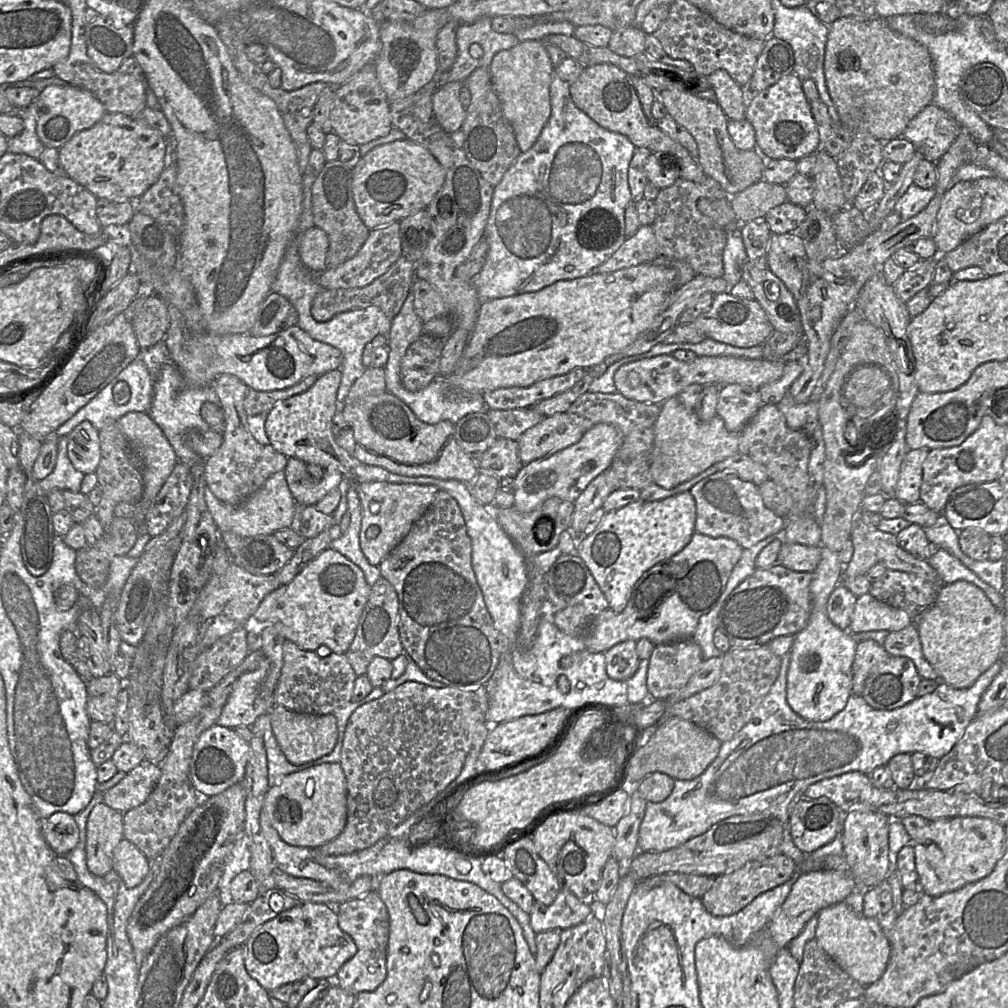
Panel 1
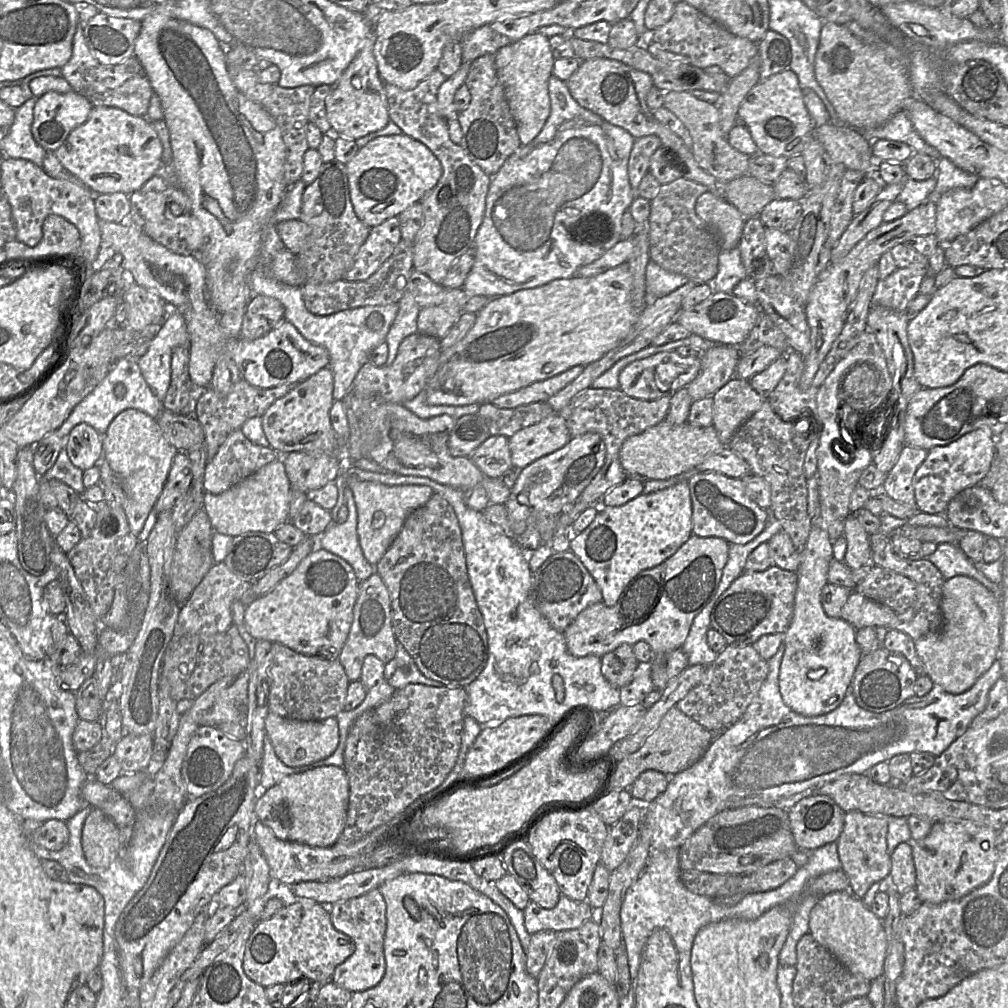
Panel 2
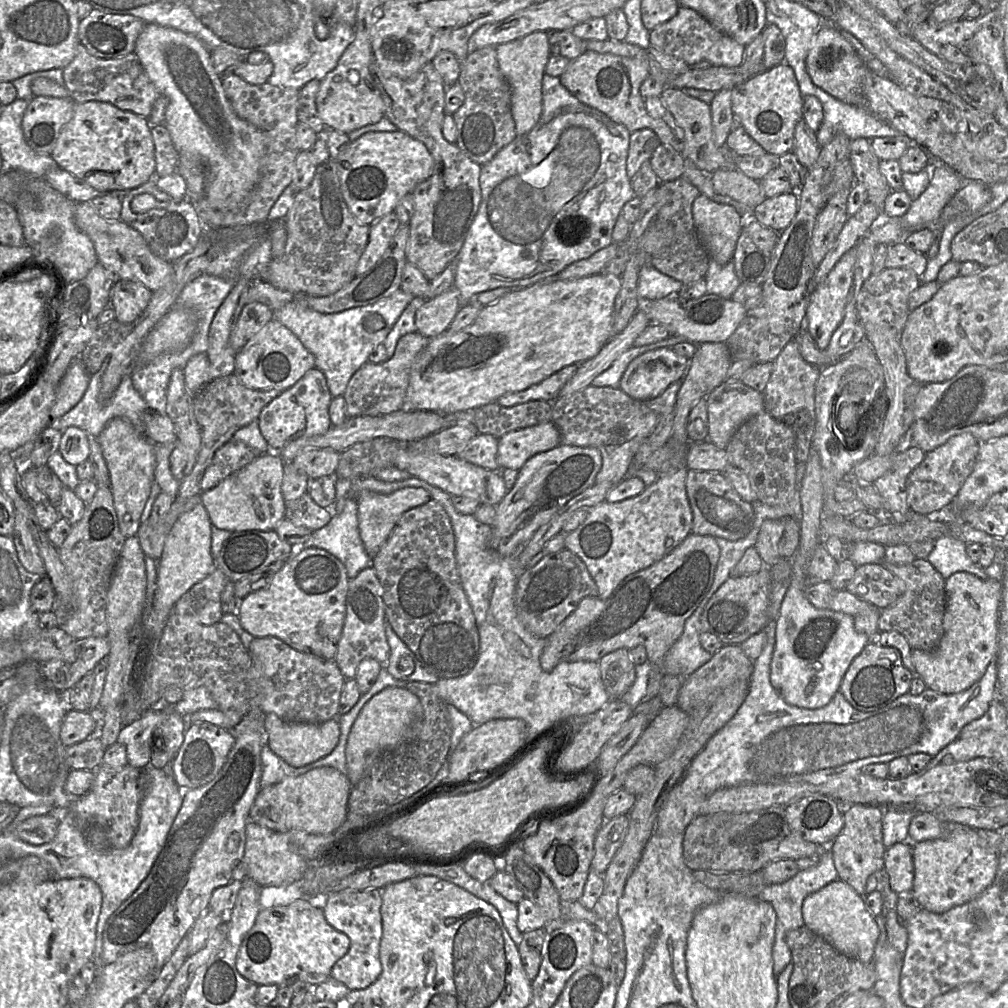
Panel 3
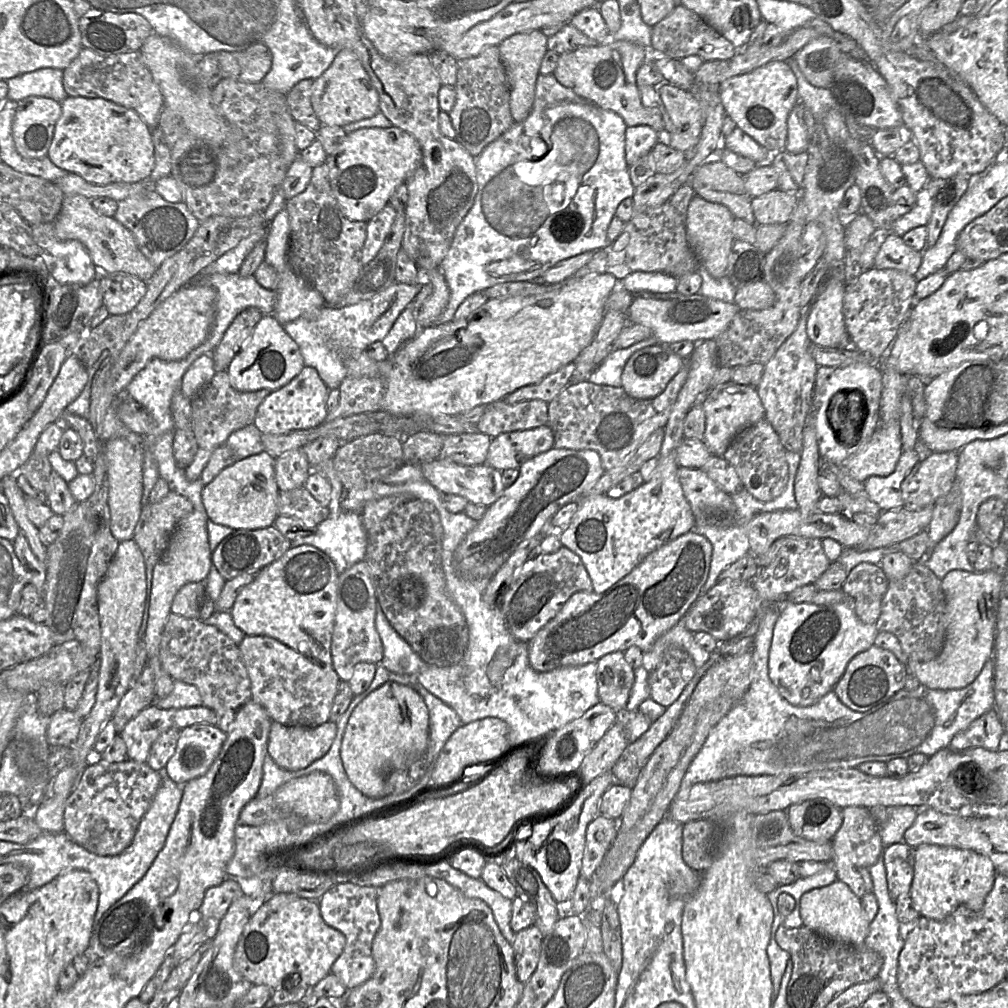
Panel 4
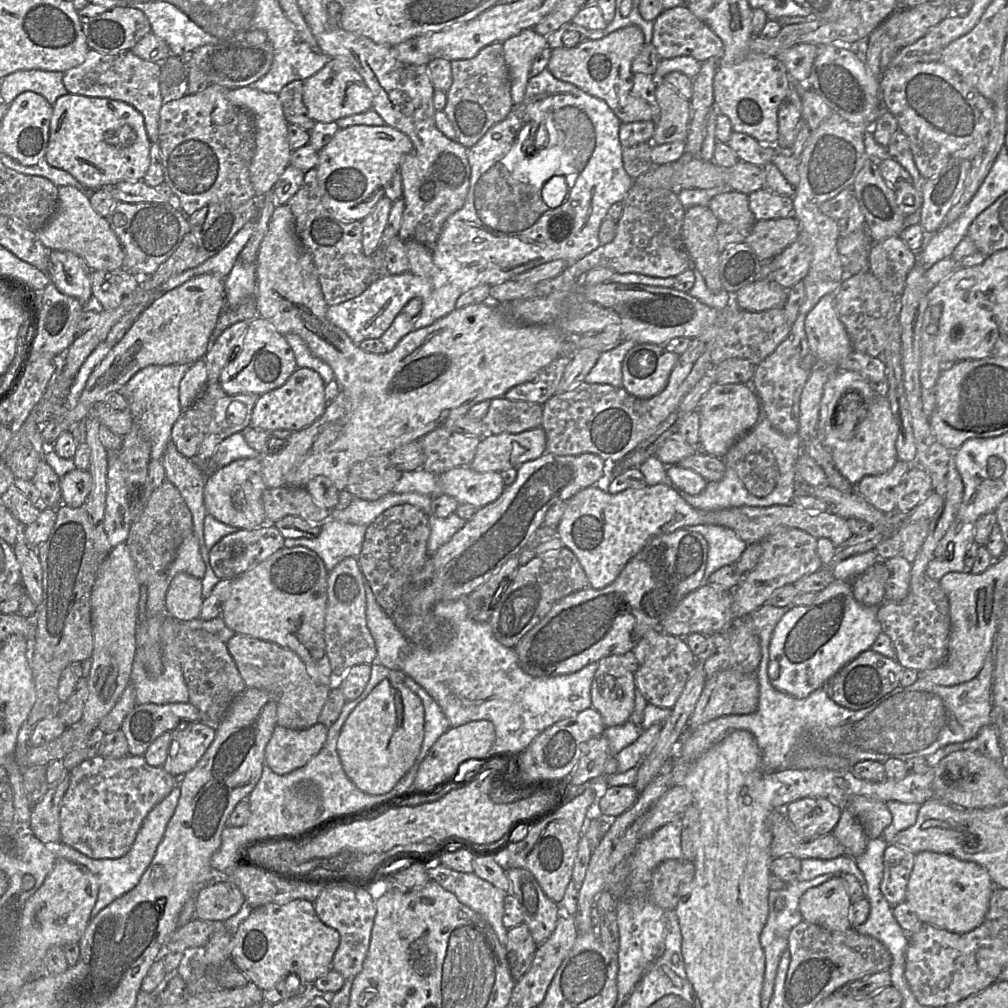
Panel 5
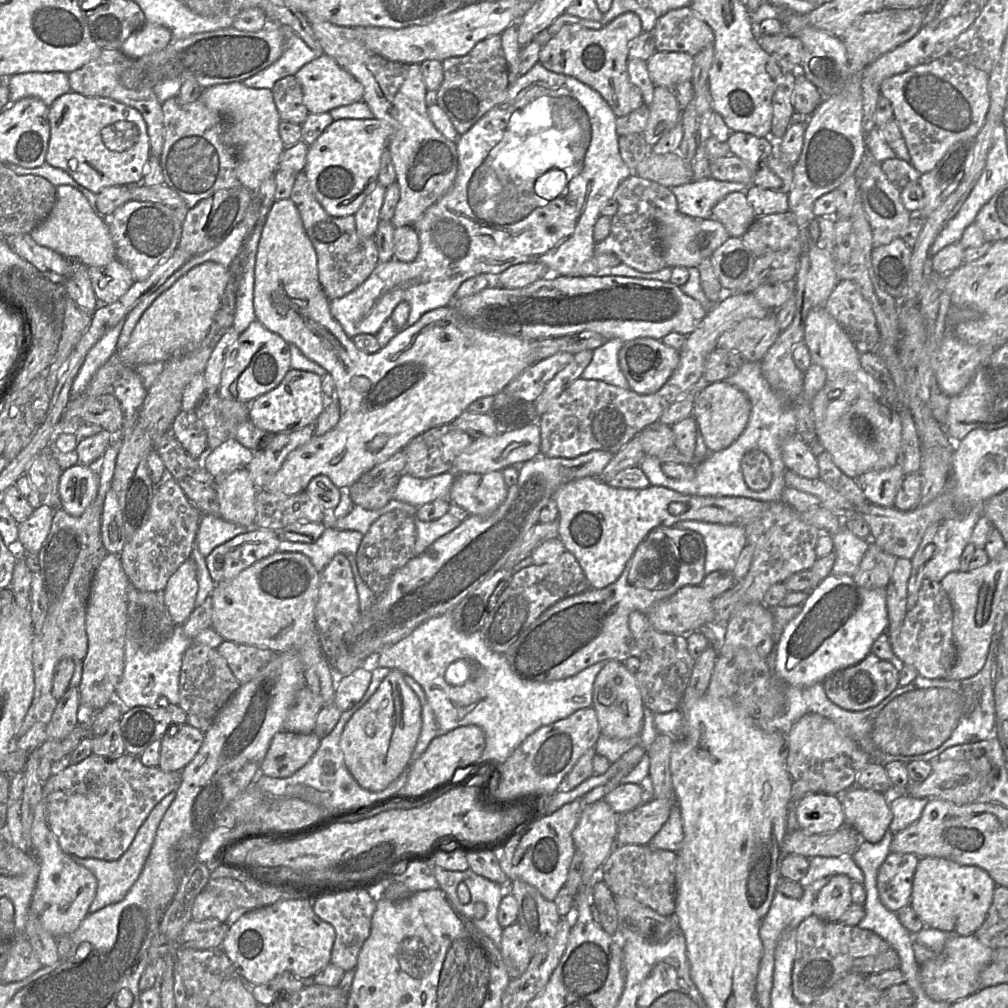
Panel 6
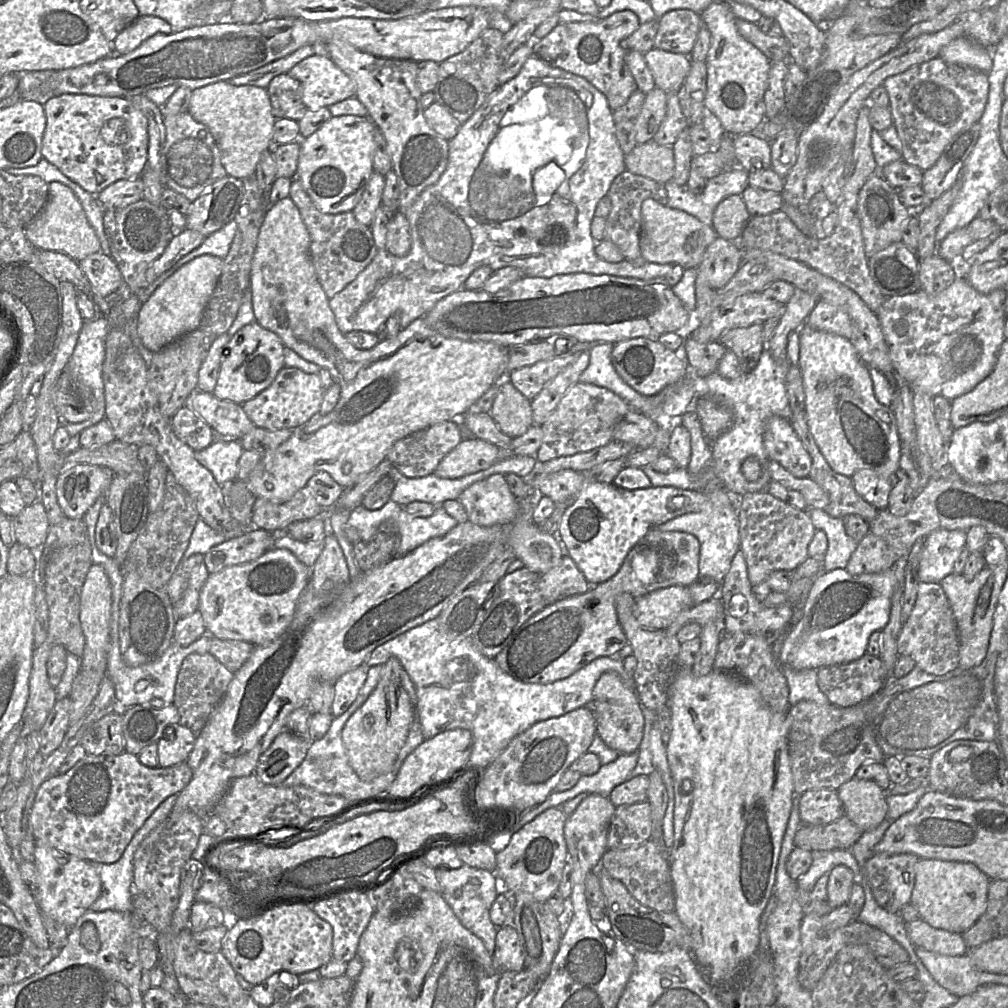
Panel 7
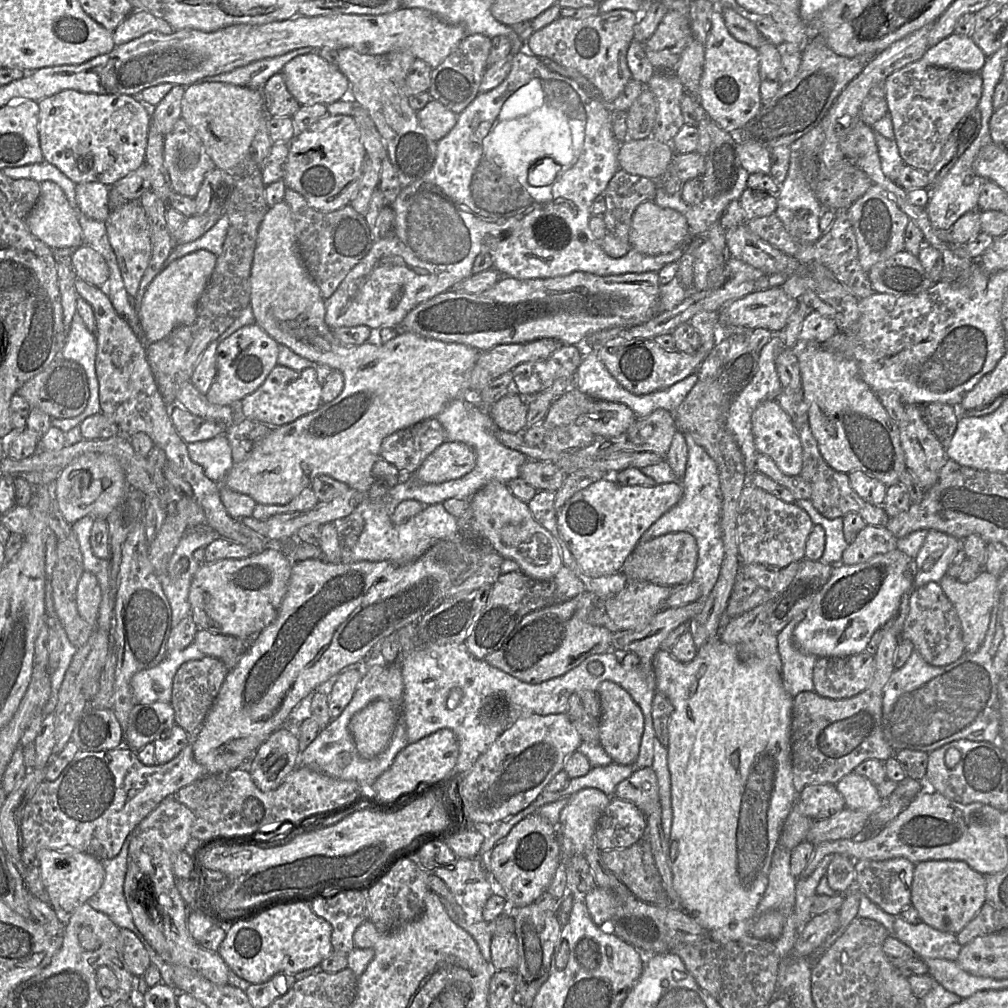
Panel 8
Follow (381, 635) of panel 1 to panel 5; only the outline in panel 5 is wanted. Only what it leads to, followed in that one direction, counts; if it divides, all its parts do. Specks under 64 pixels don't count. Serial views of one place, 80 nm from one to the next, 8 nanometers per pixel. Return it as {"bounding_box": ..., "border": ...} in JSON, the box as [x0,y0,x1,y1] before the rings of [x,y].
{"bounding_box":[324,558,377,689],"border":[[[345,558],[331,571],[327,579],[327,606],[324,625],[326,652],[330,661],[332,674],[330,689],[340,687],[343,676],[355,665],[372,664],[377,656],[375,641],[368,629],[366,621],[366,580],[360,570],[357,558]]]}

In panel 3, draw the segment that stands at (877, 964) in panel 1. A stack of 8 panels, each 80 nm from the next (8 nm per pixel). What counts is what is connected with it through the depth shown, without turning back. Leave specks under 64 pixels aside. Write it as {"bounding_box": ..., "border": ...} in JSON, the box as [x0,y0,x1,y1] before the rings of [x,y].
{"bounding_box":[802,879,879,963],"border":[[[839,879],[809,894],[802,904],[804,926],[829,942],[837,951],[863,963],[873,963],[879,937],[875,917],[866,908],[864,896]]]}

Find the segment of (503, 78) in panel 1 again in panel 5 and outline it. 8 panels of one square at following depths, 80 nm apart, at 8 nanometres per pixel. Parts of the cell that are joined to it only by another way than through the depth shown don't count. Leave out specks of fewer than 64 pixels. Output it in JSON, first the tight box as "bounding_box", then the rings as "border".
{"bounding_box":[502,28,547,105],"border":[[[529,28],[505,40],[502,45],[509,72],[512,102],[514,105],[519,104],[525,94],[532,63],[547,47],[547,40],[546,37]]]}

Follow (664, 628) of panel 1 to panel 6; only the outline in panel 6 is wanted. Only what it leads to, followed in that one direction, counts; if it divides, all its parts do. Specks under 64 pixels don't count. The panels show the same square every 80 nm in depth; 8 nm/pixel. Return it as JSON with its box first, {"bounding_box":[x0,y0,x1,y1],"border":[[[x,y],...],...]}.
{"bounding_box":[504,527,706,682],"border":[[[658,527],[649,532],[646,538],[638,545],[635,552],[627,562],[620,577],[612,584],[602,589],[590,588],[589,590],[560,600],[543,612],[531,625],[529,625],[515,640],[515,642],[504,653],[511,671],[522,680],[552,682],[571,677],[583,669],[601,661],[617,660],[622,663],[629,657],[628,653],[635,646],[635,639],[629,628],[629,615],[633,611],[639,611],[647,614],[647,612],[658,602],[674,595],[679,589],[685,586],[699,586],[705,578],[705,556],[706,546],[702,536],[694,531],[676,528]]]}

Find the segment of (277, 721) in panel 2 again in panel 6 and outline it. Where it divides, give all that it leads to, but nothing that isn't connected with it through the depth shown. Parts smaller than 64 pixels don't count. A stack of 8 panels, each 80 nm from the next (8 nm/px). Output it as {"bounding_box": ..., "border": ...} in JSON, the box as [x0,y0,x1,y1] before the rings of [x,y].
{"bounding_box":[259,730,320,778],"border":[[[280,730],[270,742],[259,774],[273,778],[292,776],[310,760],[320,741],[314,732],[300,734]]]}

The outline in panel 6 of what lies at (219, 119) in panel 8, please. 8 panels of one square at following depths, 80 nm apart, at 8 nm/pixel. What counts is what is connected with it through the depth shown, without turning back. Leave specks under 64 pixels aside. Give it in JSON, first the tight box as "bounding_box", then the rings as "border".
{"bounding_box":[197,82,286,193],"border":[[[233,82],[205,88],[197,100],[225,120],[225,140],[235,151],[240,184],[258,193],[261,183],[279,169],[280,156],[286,148],[279,134],[282,120],[272,90]]]}

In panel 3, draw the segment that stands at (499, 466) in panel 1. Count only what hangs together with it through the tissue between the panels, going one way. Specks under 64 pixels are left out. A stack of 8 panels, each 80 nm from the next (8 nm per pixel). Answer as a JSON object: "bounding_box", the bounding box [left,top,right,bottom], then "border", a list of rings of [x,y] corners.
{"bounding_box":[456,433,501,471],"border":[[[478,433],[456,456],[482,468],[501,471],[497,463],[497,451],[498,438]]]}

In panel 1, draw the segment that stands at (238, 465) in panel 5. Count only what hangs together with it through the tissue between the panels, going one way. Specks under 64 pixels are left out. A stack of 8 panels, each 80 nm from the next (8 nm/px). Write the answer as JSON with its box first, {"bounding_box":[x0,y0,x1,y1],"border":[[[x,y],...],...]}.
{"bounding_box":[204,471,297,537],"border":[[[284,471],[274,473],[259,489],[238,505],[223,503],[208,486],[204,496],[218,530],[221,533],[230,531],[241,537],[273,534],[278,530],[290,528],[297,506],[289,490]]]}

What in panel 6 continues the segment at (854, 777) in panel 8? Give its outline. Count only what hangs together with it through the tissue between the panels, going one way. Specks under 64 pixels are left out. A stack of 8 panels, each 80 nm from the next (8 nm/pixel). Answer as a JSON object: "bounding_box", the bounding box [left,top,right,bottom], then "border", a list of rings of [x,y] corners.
{"bounding_box":[840,786,893,843],"border":[[[852,786],[840,795],[840,801],[845,813],[845,822],[859,833],[862,840],[875,843],[883,838],[893,818],[886,794]]]}

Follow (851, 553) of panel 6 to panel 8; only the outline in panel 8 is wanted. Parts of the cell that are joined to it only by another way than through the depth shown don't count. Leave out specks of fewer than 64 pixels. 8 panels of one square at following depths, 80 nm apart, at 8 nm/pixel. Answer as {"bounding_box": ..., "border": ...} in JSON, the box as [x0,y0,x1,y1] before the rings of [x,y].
{"bounding_box":[794,499,849,566],"border":[[[798,499],[794,503],[809,515],[814,525],[820,525],[825,531],[825,547],[818,561],[833,566],[842,563],[842,554],[849,545],[843,535],[843,518],[828,519],[824,517],[810,500]]]}

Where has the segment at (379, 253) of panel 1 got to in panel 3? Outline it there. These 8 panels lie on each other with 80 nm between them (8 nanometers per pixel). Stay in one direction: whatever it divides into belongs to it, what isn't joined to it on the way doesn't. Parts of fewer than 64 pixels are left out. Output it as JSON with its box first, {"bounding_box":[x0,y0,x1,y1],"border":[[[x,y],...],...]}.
{"bounding_box":[356,211,400,276],"border":[[[395,211],[389,212],[370,225],[368,243],[357,267],[356,276],[371,269],[382,257],[400,226]]]}

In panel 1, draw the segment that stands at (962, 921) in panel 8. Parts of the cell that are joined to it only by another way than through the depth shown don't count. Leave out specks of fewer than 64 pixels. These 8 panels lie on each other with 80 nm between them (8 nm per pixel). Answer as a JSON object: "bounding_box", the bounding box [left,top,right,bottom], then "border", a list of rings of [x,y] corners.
{"bounding_box":[913,817,1004,896],"border":[[[953,817],[930,821],[923,830],[923,836],[920,839],[913,839],[918,882],[924,893],[940,896],[989,875],[1004,854],[1004,826],[983,817]]]}

